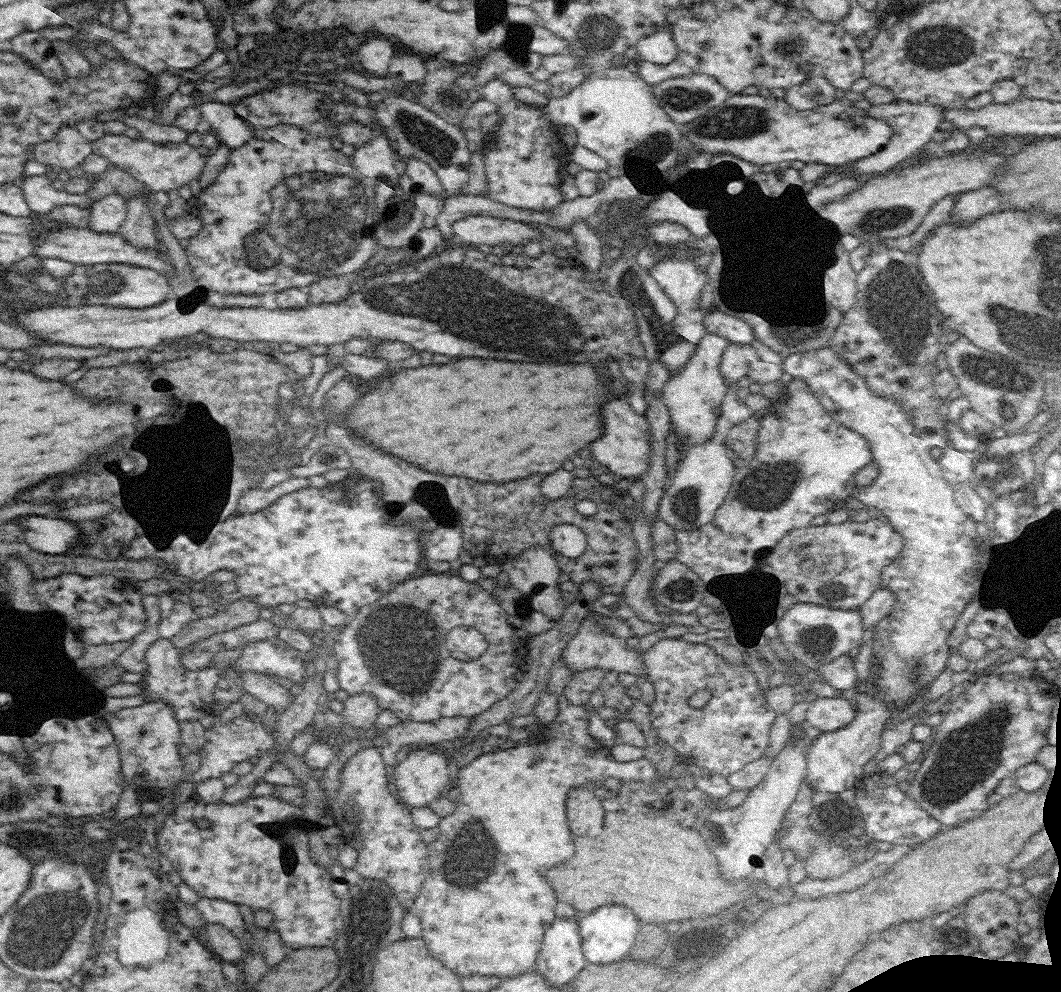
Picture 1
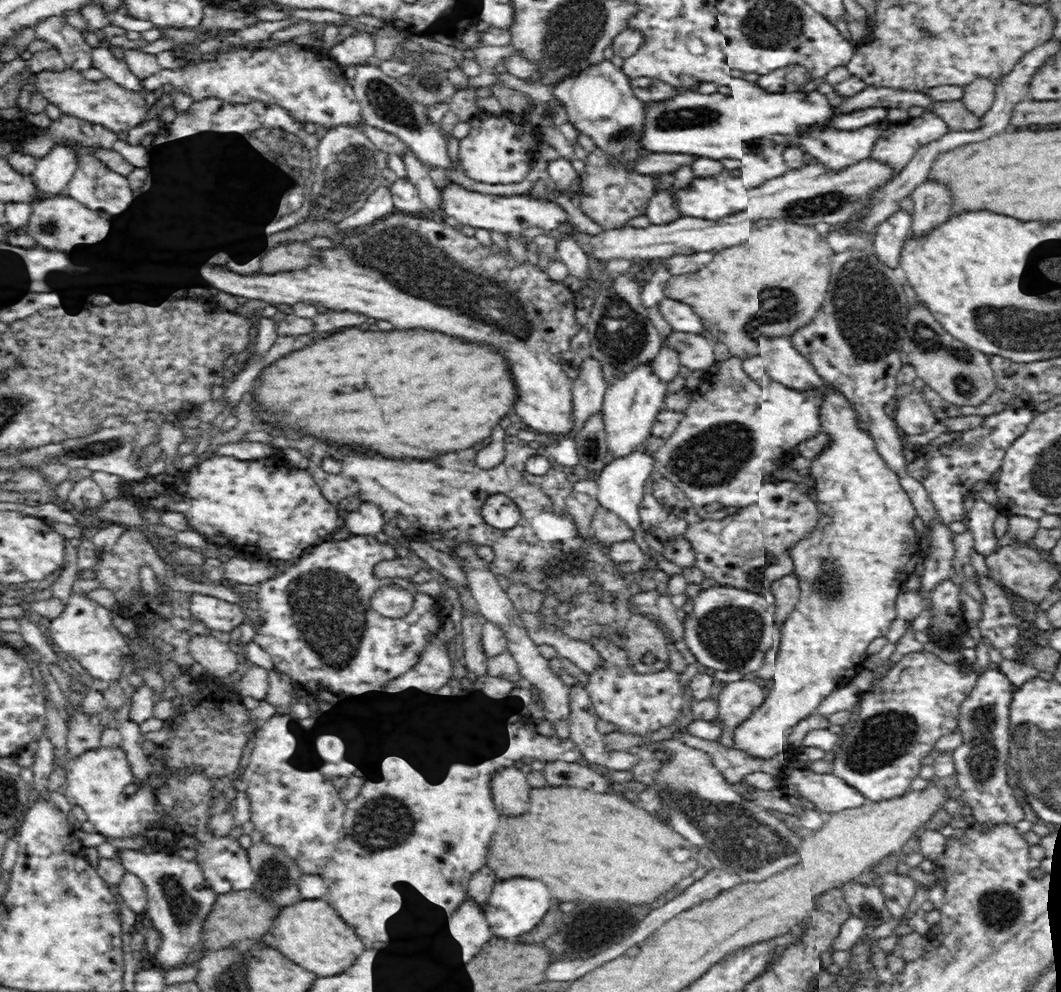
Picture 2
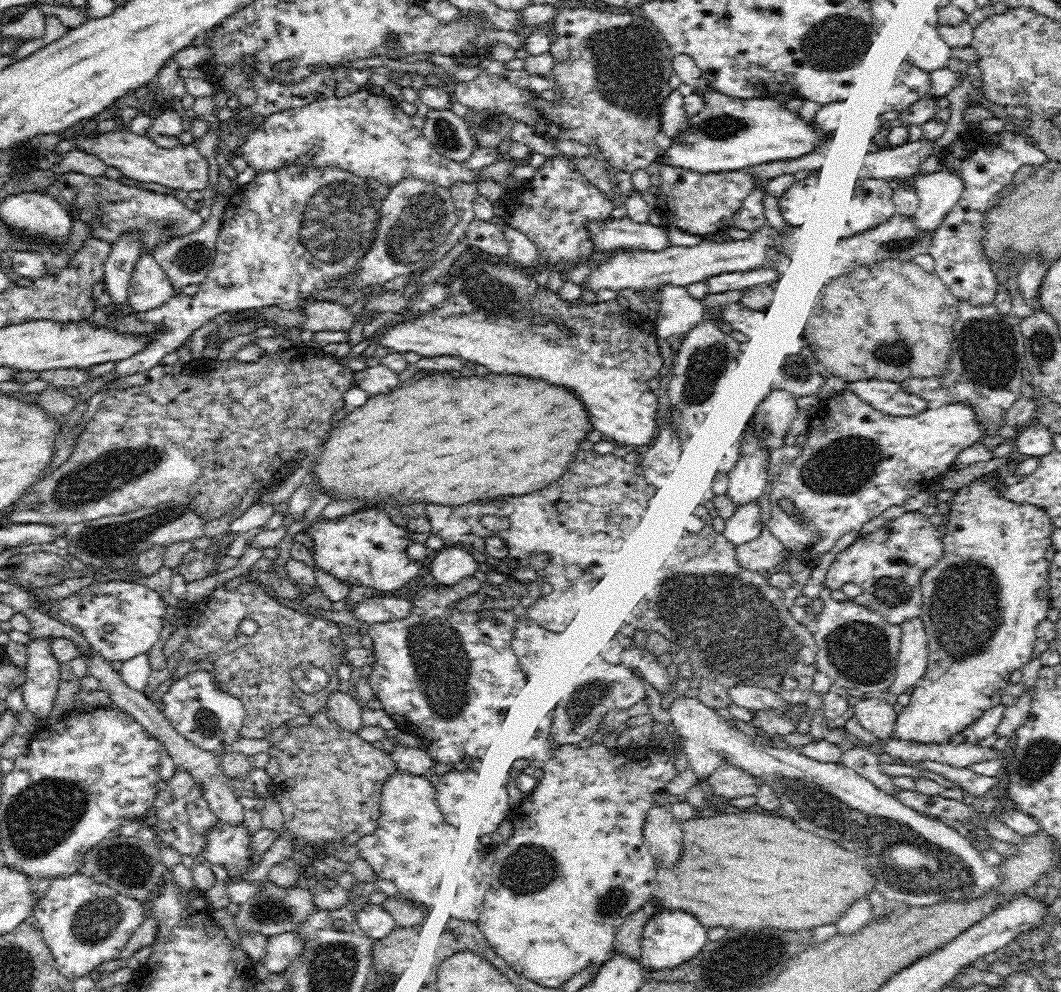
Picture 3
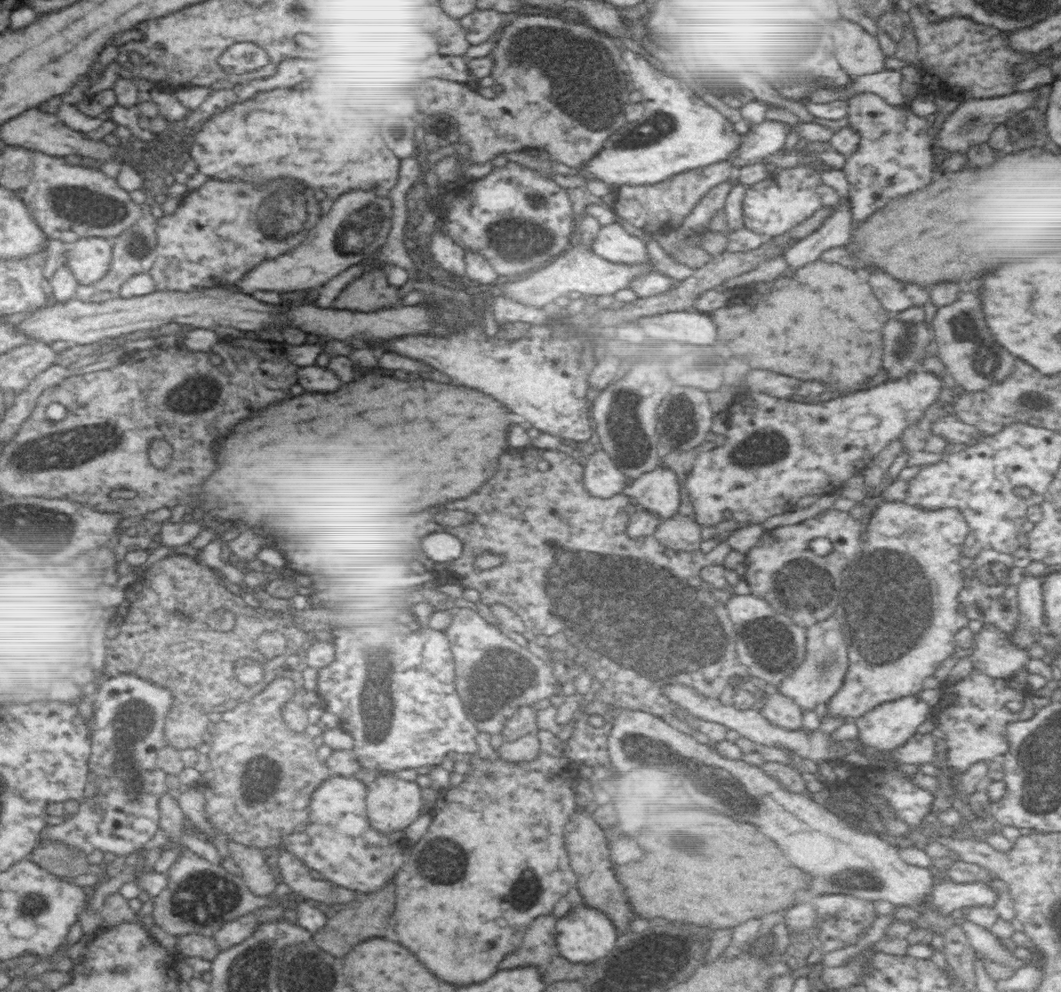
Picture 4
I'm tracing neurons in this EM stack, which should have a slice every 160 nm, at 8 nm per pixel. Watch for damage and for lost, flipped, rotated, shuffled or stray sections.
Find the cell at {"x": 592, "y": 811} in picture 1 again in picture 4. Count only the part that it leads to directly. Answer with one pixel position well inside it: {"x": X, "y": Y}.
{"x": 586, "y": 844}

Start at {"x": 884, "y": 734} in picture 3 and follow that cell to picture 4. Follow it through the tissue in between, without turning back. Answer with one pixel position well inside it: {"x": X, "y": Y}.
{"x": 782, "y": 712}

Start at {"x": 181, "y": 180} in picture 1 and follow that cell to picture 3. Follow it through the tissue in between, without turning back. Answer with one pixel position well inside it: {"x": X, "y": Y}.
{"x": 183, "y": 167}

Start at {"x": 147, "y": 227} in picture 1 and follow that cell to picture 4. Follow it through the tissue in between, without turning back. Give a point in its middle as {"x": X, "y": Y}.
{"x": 135, "y": 250}

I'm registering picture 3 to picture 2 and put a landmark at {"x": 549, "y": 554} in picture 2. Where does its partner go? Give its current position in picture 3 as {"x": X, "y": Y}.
{"x": 689, "y": 590}

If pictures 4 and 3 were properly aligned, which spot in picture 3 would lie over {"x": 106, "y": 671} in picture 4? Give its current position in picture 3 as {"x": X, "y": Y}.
{"x": 167, "y": 683}

